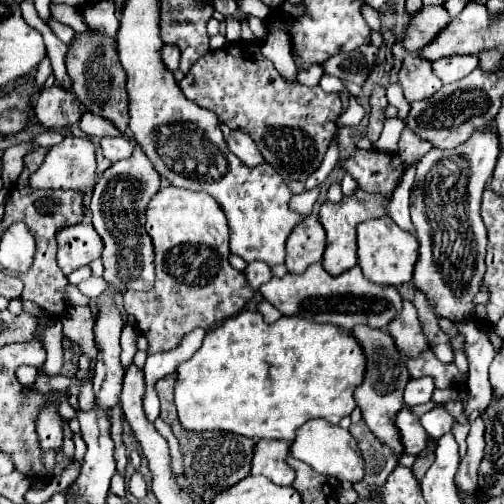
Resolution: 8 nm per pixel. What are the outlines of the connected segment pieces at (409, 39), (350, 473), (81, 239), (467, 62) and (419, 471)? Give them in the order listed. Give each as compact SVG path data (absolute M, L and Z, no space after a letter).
M442 5L424 7L424 11L406 27L402 45L410 53L418 53L420 49L424 49L424 45L432 43L432 37L436 37L436 33L440 33L440 29L448 25L448 21L452 21L452 17L446 11L446 7Z
M306 421L296 433L296 439L290 447L290 455L308 463L314 471L334 477L338 481L356 483L364 477L364 459L356 445L356 439L346 429L338 425L328 425L328 421Z
M78 223L58 233L58 267L70 275L78 267L88 265L94 255L102 253L102 239L90 223Z
M450 55L450 57L436 59L432 65L434 65L434 73L444 83L454 83L478 67L478 57L476 55Z
M428 451L426 455L422 455L422 457L416 459L416 463L412 465L412 471L414 471L414 475L416 475L418 481L424 477L424 473L428 471L428 467L430 467L432 463L434 463L434 453L432 453L432 451Z

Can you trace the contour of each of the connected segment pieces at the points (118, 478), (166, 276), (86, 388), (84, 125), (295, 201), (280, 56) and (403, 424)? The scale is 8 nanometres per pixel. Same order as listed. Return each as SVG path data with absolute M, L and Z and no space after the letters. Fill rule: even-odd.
M116 472L111 479L110 492L119 497L124 497L127 492L124 476L120 475L118 472Z
M172 185L160 189L148 203L146 231L152 237L156 253L156 283L148 293L124 293L124 309L128 315L134 315L138 331L148 339L148 353L174 349L180 339L196 327L202 327L206 331L214 329L228 317L240 313L248 299L254 299L244 275L232 269L228 263L228 219L212 195L202 191L196 193L190 189L178 189Z
M91 381L82 384L78 400L82 411L89 411L96 406L96 397Z
M84 113L84 115L82 115L82 119L80 119L80 129L82 129L86 135L97 136L100 138L106 136L128 137L128 134L122 133L118 131L118 129L114 129L114 125L108 123L106 119L96 117L96 115L92 115L92 113Z
M318 185L318 187L310 189L310 191L304 191L300 195L294 195L292 197L292 209L302 213L302 215L310 215L312 213L312 205L316 203L316 199L320 195L320 189L322 189L322 185Z
M272 31L268 33L268 37L264 39L264 45L260 47L262 55L274 63L276 71L282 75L282 79L286 79L288 83L296 81L296 65L292 61L292 49L290 49L290 37L284 31Z
M406 405L396 415L396 427L400 429L404 453L408 455L420 455L430 445L430 435L424 431L420 419L412 413L412 409Z

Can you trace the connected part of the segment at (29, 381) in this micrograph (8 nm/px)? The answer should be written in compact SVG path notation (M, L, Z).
M22 365L16 370L16 376L22 385L32 385L34 384L39 370L35 367Z

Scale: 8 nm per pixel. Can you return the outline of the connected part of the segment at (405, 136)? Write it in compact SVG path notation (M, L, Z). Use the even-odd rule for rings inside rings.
M404 129L400 135L400 141L398 141L398 155L402 157L402 161L406 165L412 165L416 159L420 159L432 147L434 147L432 143L416 137L416 133L412 133L412 129Z

